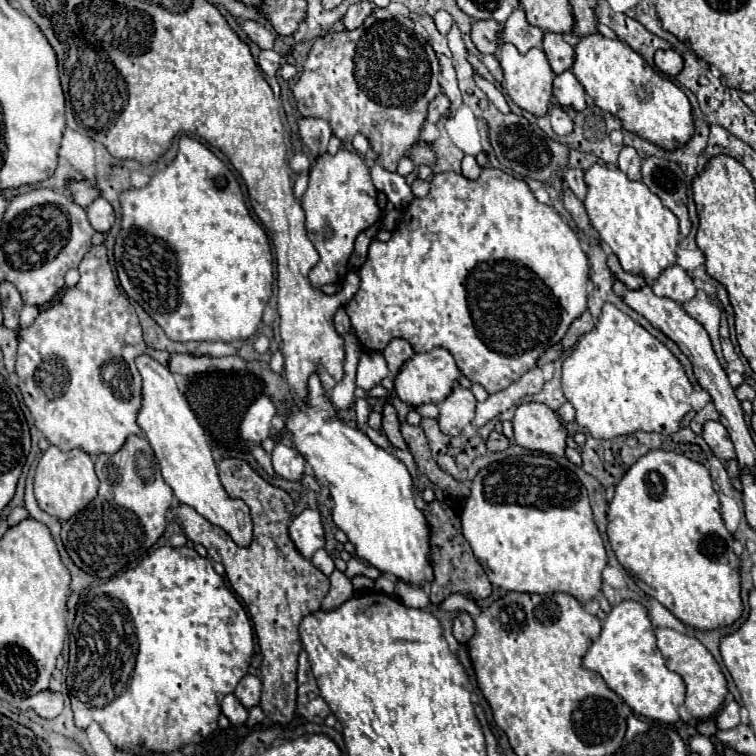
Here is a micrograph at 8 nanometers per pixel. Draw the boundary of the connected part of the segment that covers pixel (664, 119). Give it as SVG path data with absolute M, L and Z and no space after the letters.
M600 33L580 37L574 47L572 71L592 101L602 111L616 115L628 131L636 131L636 135L662 149L682 147L690 139L694 131L692 107L684 91L668 77L656 73L646 59L622 39L608 39Z

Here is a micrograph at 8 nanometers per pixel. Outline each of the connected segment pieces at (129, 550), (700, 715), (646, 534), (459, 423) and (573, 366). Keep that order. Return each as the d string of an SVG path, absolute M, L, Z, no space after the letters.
M130 435L116 455L98 455L100 479L94 511L80 511L62 523L62 543L76 567L98 579L112 579L140 563L166 529L166 513L172 505L172 489L164 483L152 447L144 437Z
M656 627L654 633L656 633L658 649L660 649L660 653L666 661L666 667L670 671L678 673L686 683L686 703L684 703L684 707L688 709L688 713L696 719L706 719L706 717L718 713L722 703L724 703L724 697L728 693L728 687L726 687L726 679L724 679L718 663L708 653L708 649L696 637L678 633L674 629Z
M650 451L640 457L616 485L616 495L608 505L608 539L620 565L634 581L648 585L652 589L648 595L658 599L682 623L710 631L728 627L742 617L740 559L732 549L734 539L720 519L720 499L704 465L672 451Z
M456 383L452 393L438 405L440 431L444 431L446 435L460 435L462 429L470 425L470 421L474 419L474 405L476 405L476 399L472 391Z
M612 303L602 307L598 323L590 333L584 333L570 355L562 363L564 367L564 397L576 409L576 423L586 429L594 439L614 439L620 435L630 435L636 431L654 431L670 435L680 429L682 417L690 411L688 397L692 385L680 365L680 361L644 327L640 327L632 317L622 313Z

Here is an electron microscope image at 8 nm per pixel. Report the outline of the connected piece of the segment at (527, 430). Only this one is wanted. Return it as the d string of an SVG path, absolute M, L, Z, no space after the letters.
M522 403L514 413L514 439L530 451L564 457L566 451L566 425L558 415L542 403Z

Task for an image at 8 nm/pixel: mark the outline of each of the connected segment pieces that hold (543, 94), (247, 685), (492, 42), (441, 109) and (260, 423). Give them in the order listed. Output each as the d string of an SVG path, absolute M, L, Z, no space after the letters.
M504 43L504 47L500 47L498 53L498 63L502 67L504 73L504 81L502 87L506 89L506 93L510 95L510 99L524 111L540 117L546 115L548 105L550 105L550 95L552 95L552 79L554 79L554 71L548 65L548 59L544 55L542 49L530 49L526 55L520 55L516 51L516 47L512 47L512 43Z
M246 675L246 677L238 683L238 687L236 687L236 691L234 691L236 699L238 699L246 709L252 709L252 707L256 707L256 705L260 703L260 693L262 693L262 681L260 681L258 677L254 677L254 675Z
M492 19L474 21L470 37L472 37L472 43L476 45L476 49L482 53L496 53L496 49L498 49L496 31L500 31L500 23L496 23Z
M442 93L436 95L436 97L430 101L430 105L428 105L426 121L428 121L428 123L438 123L438 119L440 119L442 115L448 113L448 109L450 109L450 101L448 101L448 97L442 95Z
M258 397L243 416L240 433L248 443L262 443L270 435L270 421L276 413L276 407L270 397Z

